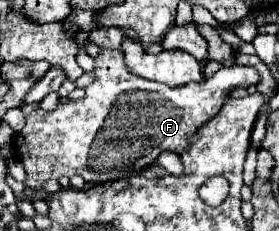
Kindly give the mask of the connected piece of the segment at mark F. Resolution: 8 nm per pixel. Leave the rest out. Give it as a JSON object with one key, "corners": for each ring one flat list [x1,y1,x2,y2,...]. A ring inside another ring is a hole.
{"corners":[[102,47,94,59,96,79,78,101,60,103,54,111,36,109,26,117,24,131,16,135,16,153,26,169,24,185,40,191,50,179,82,175,86,183,110,183,150,167,162,151,182,155,194,133,218,115,222,103,236,87,256,85,260,75,252,67,222,67,214,77,182,87,166,87,132,75,122,49]]}

